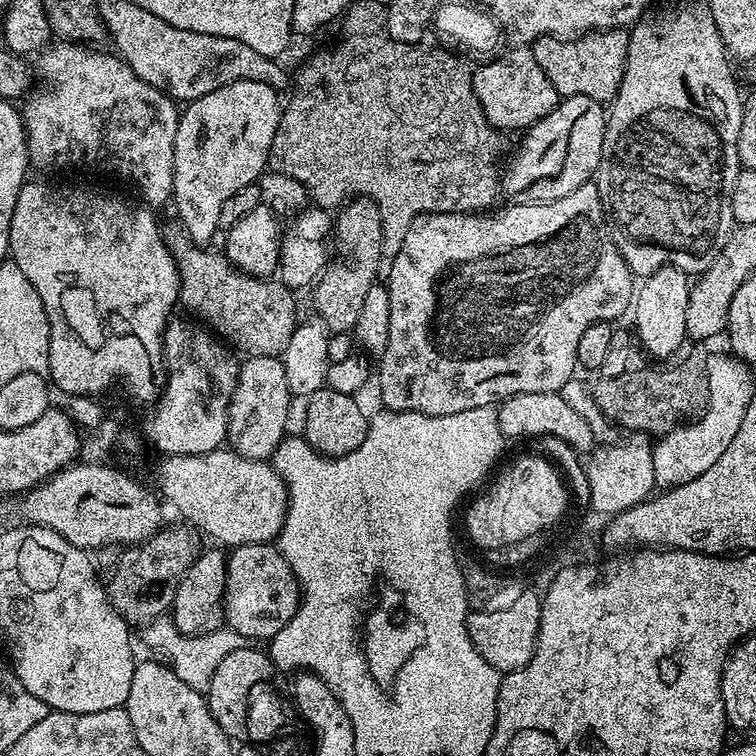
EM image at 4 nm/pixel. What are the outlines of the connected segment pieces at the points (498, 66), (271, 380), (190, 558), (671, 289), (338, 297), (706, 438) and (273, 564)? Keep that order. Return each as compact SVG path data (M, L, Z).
M513 47L499 58L489 59L472 73L474 94L478 94L478 102L486 114L486 118L497 130L504 128L520 128L527 130L532 125L546 118L550 110L560 103L561 97L550 86L550 78L542 74L542 66L538 66L531 47Z
M250 356L240 364L240 377L228 407L228 439L231 451L251 460L268 460L286 438L288 407L294 397L287 388L281 357Z
M180 526L184 528L161 527L159 532L144 540L141 544L134 544L123 549L120 561L116 564L116 569L112 572L112 581L107 581L106 591L111 600L114 610L129 626L143 626L154 622L159 616L165 615L171 609L174 602L174 594L178 586L182 583L182 578L186 578L186 570L194 566L194 562L199 558L202 551L201 533L191 526Z
M661 267L656 272L643 277L644 284L635 289L634 312L636 308L636 328L634 336L641 349L645 348L652 356L664 360L672 356L688 336L686 330L686 306L690 291L689 273L677 268Z
M369 196L353 198L343 205L334 216L334 244L340 247L340 260L333 259L316 280L311 289L312 304L316 307L315 315L328 328L329 333L351 333L362 314L362 305L366 302L366 293L372 284L377 283L376 272L381 271L380 251L382 251L382 218L375 202Z
M712 354L706 362L706 370L708 404L704 411L691 422L681 423L653 443L654 478L661 489L676 488L680 484L694 482L698 474L706 474L706 470L710 470L710 466L722 458L726 446L734 442L734 434L738 434L738 426L742 426L742 418L746 418L746 406L750 406L750 398L754 394L752 368L732 354Z
M275 543L247 544L231 549L226 556L224 573L224 618L227 627L242 634L245 641L267 642L294 618L300 605L300 581Z

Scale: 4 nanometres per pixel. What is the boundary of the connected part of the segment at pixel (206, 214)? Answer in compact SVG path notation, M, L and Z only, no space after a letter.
M236 81L191 101L181 111L178 134L174 138L174 186L171 203L176 204L183 231L197 246L204 246L221 231L222 205L242 186L257 183L269 167L268 155L280 125L282 100L269 85L256 81Z

